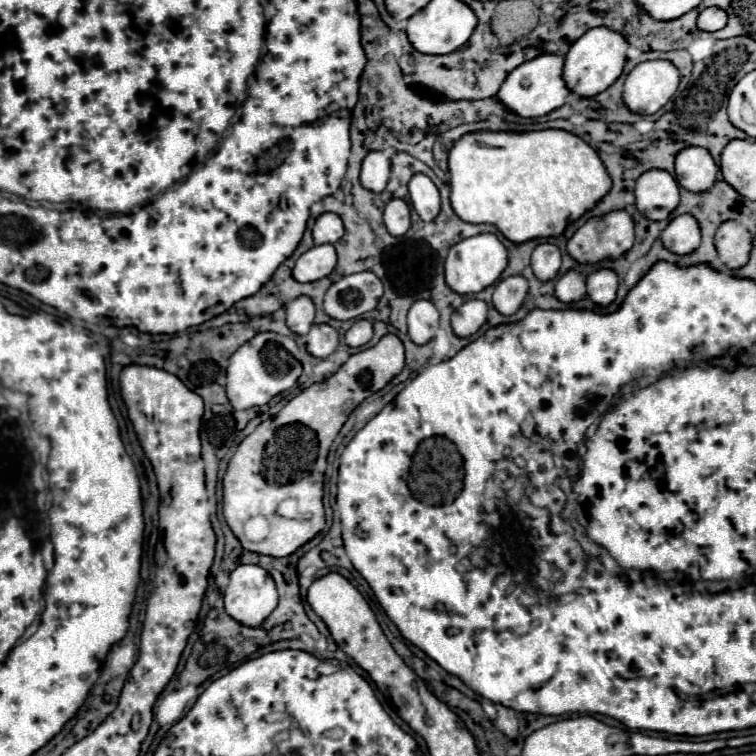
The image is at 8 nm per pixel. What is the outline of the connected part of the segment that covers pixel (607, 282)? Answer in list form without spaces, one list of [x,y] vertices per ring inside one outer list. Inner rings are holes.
[[[597,270],[587,276],[587,296],[601,308],[609,306],[617,294],[617,274],[613,270]]]

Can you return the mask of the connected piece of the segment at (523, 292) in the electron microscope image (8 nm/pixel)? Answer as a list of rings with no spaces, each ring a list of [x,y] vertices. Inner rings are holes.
[[[509,276],[501,280],[493,292],[493,306],[497,308],[499,314],[505,316],[515,314],[527,296],[527,288],[529,284],[523,276]]]

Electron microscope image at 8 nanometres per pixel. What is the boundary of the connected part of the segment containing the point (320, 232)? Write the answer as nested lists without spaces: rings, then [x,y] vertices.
[[[325,212],[315,220],[313,240],[315,244],[335,244],[343,236],[343,222],[337,214]]]

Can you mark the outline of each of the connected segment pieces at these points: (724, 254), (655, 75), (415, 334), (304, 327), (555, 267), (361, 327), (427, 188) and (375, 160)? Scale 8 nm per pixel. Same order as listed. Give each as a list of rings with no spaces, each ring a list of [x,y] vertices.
[[[727,220],[715,232],[715,248],[727,268],[739,270],[749,260],[751,236],[739,222]]]
[[[649,60],[637,64],[625,78],[625,106],[635,114],[655,114],[661,110],[679,86],[679,70],[667,60]]]
[[[417,300],[407,314],[409,338],[415,344],[427,344],[439,328],[439,312],[429,300]]]
[[[299,296],[295,300],[291,300],[287,306],[287,326],[291,332],[305,336],[313,324],[315,318],[315,306],[313,300],[307,296]]]
[[[539,244],[531,256],[533,274],[541,280],[553,280],[561,268],[561,252],[555,244]]]
[[[357,320],[345,334],[345,342],[351,348],[365,346],[373,338],[373,322],[371,320]]]
[[[415,174],[409,182],[409,194],[411,194],[411,204],[421,216],[421,220],[431,222],[441,212],[439,190],[429,176]]]
[[[369,152],[361,164],[361,186],[371,192],[383,192],[391,174],[391,162],[385,152]]]

